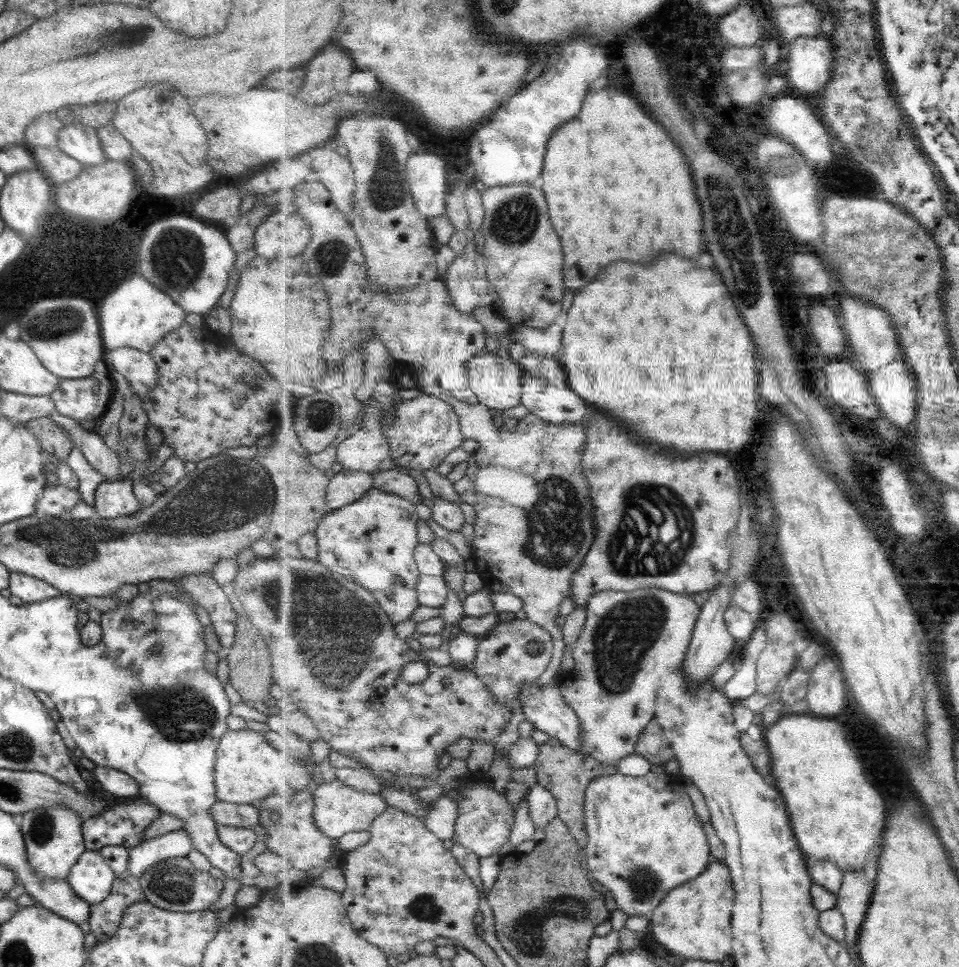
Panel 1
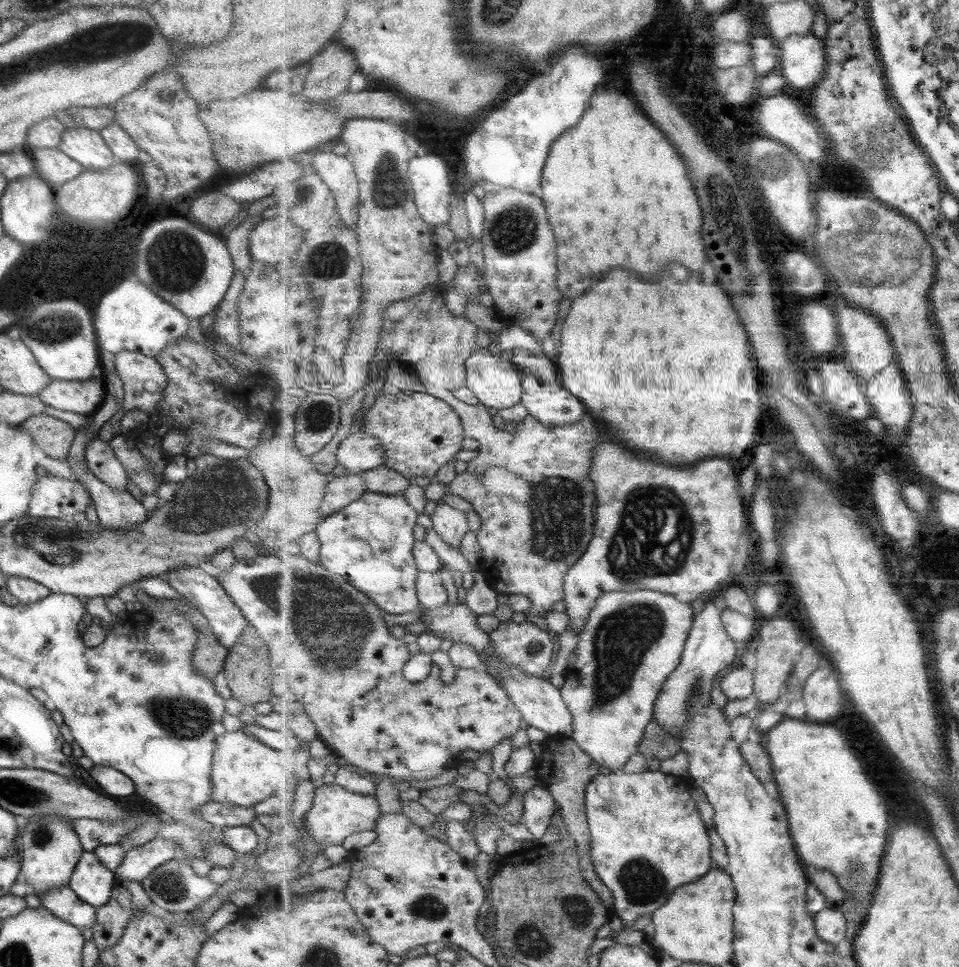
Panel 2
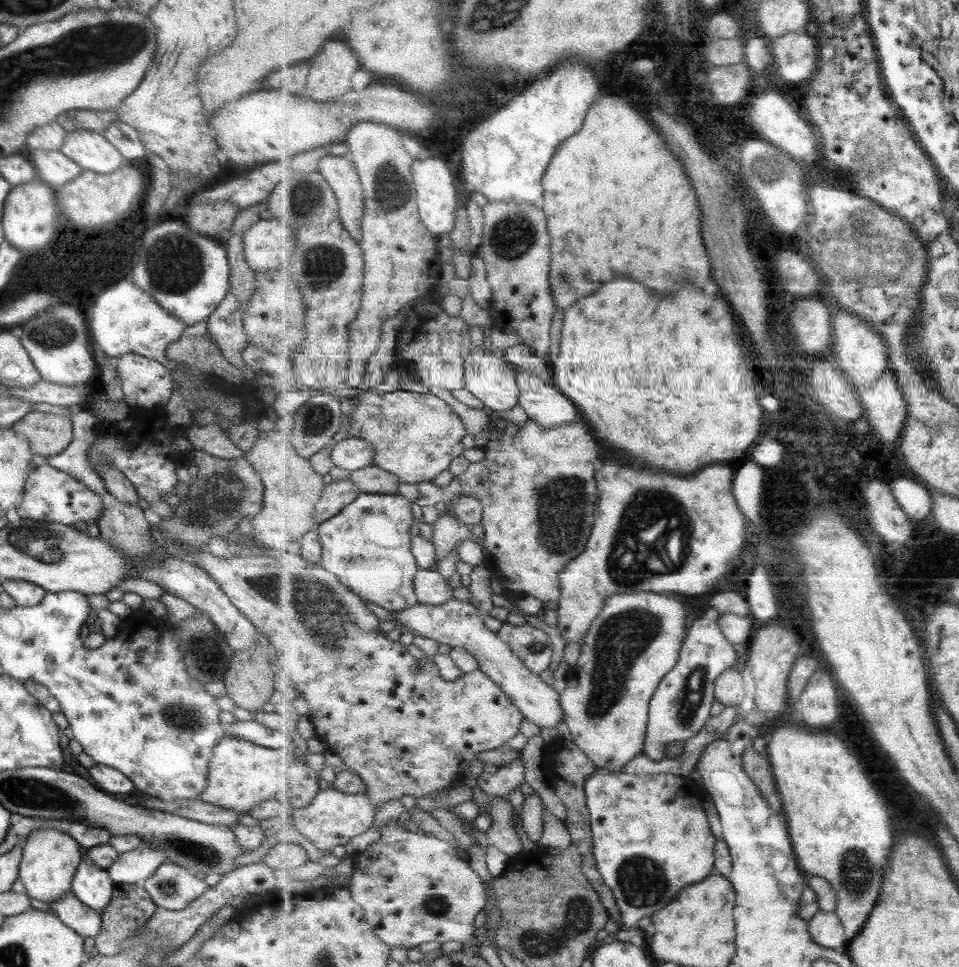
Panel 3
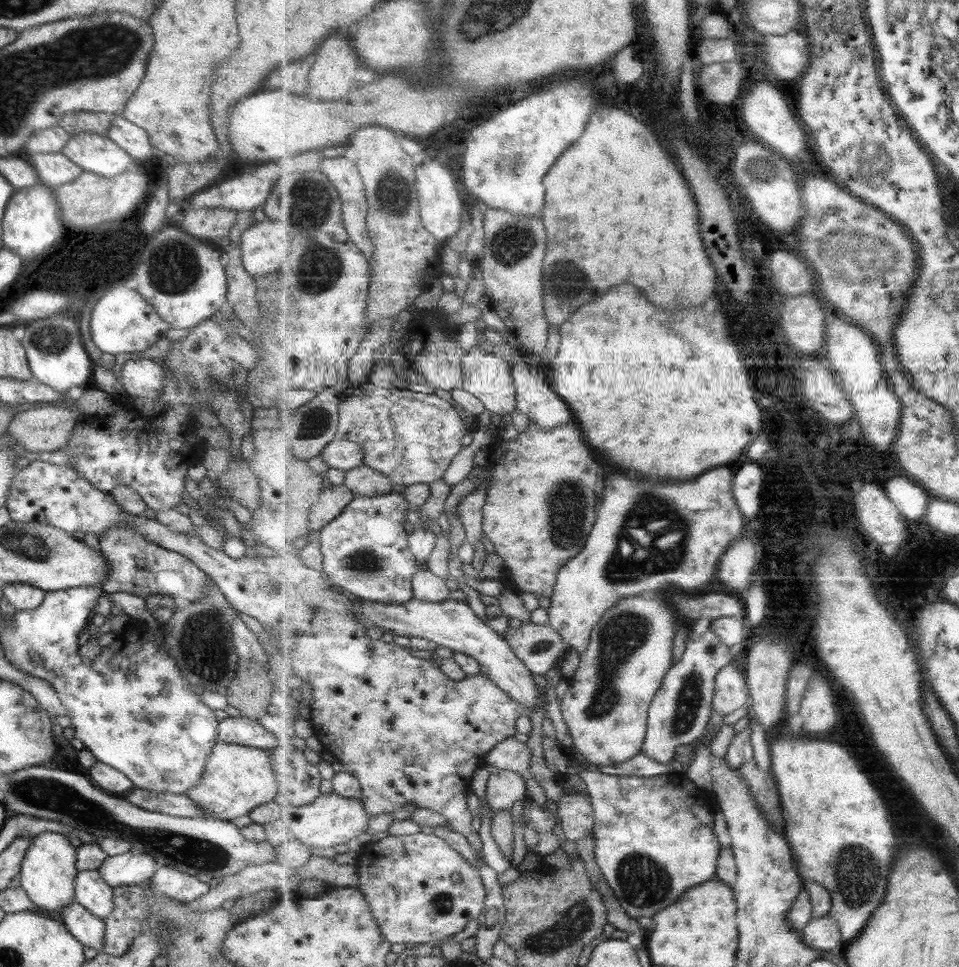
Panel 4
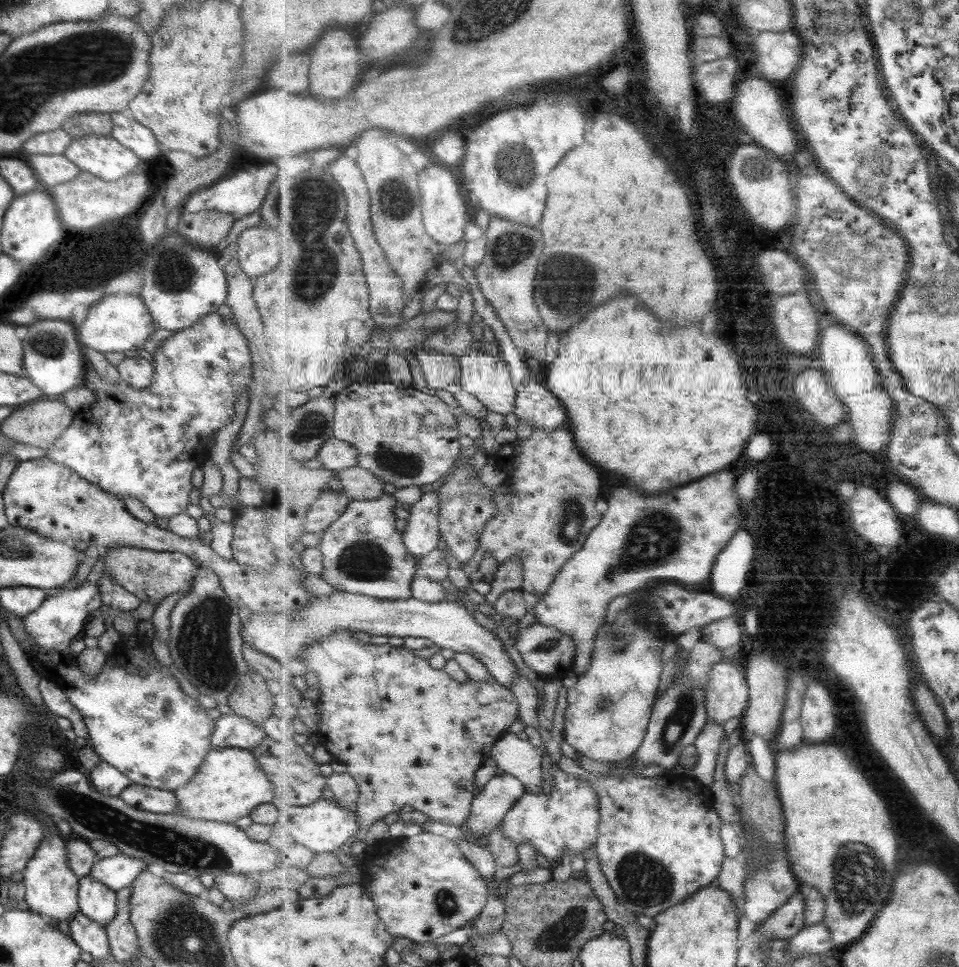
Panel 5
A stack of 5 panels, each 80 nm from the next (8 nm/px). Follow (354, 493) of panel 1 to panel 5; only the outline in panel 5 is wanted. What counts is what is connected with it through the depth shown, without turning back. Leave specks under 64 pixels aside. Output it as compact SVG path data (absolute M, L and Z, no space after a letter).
M323 492L320 498L310 506L304 526L308 534L322 534L335 521L343 516L352 501L344 492Z

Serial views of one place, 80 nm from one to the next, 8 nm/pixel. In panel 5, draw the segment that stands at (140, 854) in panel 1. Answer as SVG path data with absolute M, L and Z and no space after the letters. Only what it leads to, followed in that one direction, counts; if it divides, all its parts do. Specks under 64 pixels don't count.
M119 853L110 858L97 859L88 875L117 893L130 887L132 880L143 870L149 870L143 861Z

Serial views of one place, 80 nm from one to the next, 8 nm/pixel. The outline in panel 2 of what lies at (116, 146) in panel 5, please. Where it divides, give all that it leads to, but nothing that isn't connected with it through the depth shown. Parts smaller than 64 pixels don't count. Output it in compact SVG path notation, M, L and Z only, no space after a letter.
M80 125L65 129L56 148L85 170L103 170L115 162L114 154L98 131Z

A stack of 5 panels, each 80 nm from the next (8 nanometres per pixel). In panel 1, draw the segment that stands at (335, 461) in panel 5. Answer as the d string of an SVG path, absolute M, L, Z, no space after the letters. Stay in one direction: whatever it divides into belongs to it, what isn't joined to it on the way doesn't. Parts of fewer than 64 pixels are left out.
M372 397L360 402L364 404L365 410L362 417L362 423L360 428L351 436L344 438L343 442L337 446L337 462L339 462L344 468L355 471L367 471L369 473L377 472L378 470L391 470L399 469L405 470L409 476L413 476L419 484L419 494L424 499L432 500L432 495L427 481L421 474L420 470L413 470L413 468L404 468L404 466L397 466L395 461L391 458L391 447L389 444L388 436L385 433L385 411L382 410L382 404Z

